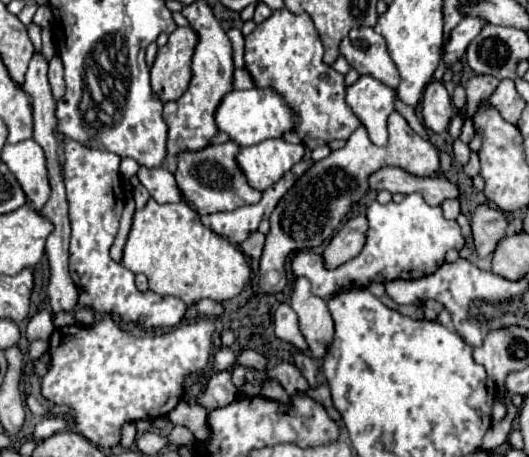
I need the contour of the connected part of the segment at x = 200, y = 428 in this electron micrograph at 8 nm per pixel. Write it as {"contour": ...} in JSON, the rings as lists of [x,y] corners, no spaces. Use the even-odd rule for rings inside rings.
{"contour":[[[183,399],[167,417],[173,425],[183,425],[189,431],[193,431],[193,435],[199,441],[205,441],[209,437],[207,409],[199,403],[185,403],[185,399]]]}

